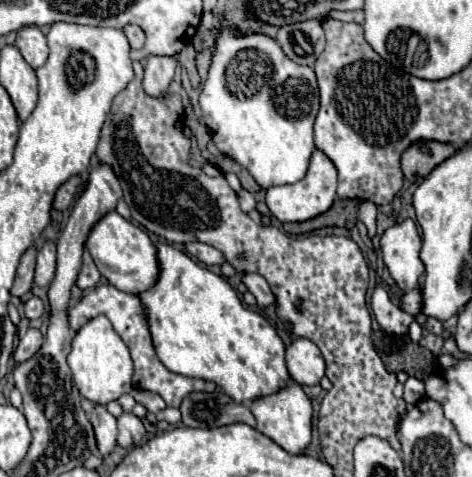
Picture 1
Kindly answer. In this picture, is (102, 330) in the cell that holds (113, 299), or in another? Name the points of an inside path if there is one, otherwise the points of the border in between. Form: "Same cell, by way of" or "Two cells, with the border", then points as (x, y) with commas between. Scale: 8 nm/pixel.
Two cells, with the border (73, 331), (78, 331), (88, 320), (96, 316), (107, 316), (118, 336), (122, 338), (124, 344), (129, 348), (133, 360), (134, 389)

